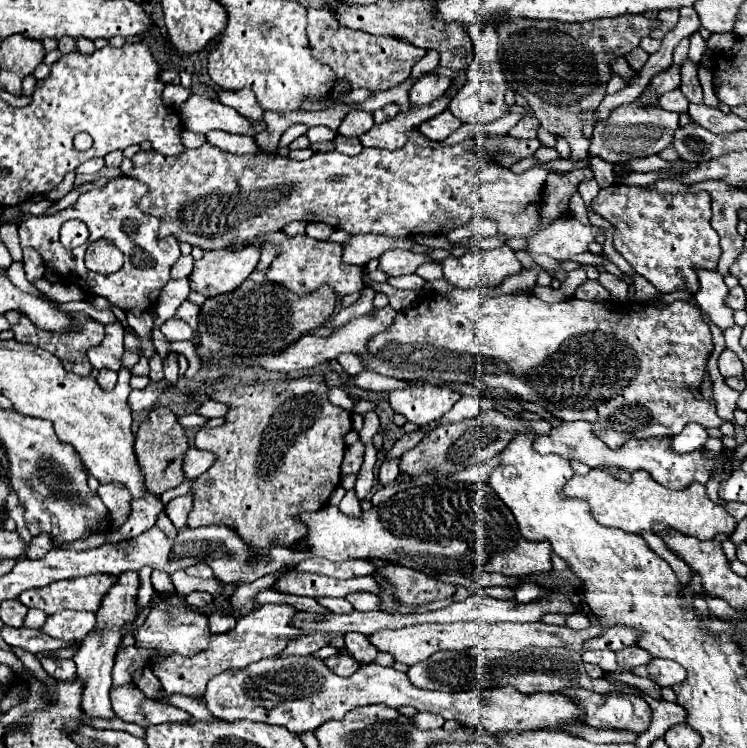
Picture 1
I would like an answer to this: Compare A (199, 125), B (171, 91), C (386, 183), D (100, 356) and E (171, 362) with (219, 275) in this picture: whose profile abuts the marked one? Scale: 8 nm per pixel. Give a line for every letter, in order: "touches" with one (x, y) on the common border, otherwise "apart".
A: apart
B: apart
C: touches (219, 248)
D: apart
E: apart

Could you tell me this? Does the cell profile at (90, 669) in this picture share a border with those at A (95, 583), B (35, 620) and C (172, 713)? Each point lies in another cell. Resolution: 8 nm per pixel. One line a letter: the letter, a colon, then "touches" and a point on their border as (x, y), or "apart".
A: touches (105, 595)
B: apart
C: touches (110, 702)

